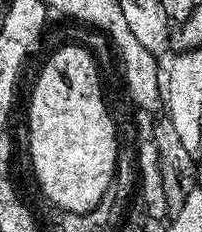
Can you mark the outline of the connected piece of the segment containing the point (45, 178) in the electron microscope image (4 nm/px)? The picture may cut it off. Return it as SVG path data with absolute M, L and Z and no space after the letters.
M67 43L46 61L30 97L30 165L42 193L66 215L90 215L116 180L118 129L104 103L104 84L93 54L77 43Z

